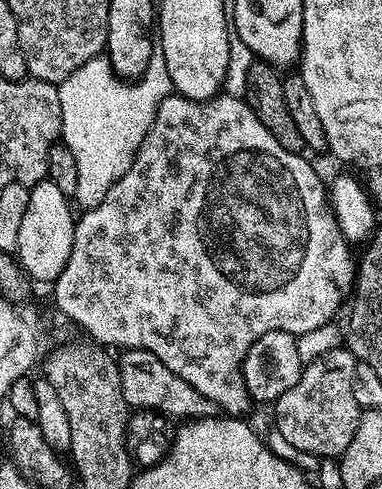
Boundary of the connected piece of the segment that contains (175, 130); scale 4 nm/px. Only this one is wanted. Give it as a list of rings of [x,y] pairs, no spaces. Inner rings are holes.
[[[180,95],[165,97],[163,103],[159,103],[155,119],[123,179],[116,181],[111,191],[103,195],[103,203],[99,203],[99,207],[86,209],[76,218],[71,259],[67,259],[67,267],[63,267],[51,285],[58,311],[70,317],[79,328],[86,329],[97,340],[94,342],[98,346],[112,347],[117,351],[151,351],[151,355],[163,359],[163,363],[167,363],[167,367],[171,367],[179,379],[191,383],[191,387],[212,401],[218,410],[229,415],[245,415],[251,406],[251,398],[241,379],[241,364],[249,348],[263,335],[267,335],[267,331],[287,331],[300,335],[315,331],[315,327],[330,324],[336,318],[333,316],[337,308],[346,304],[355,285],[355,257],[349,254],[350,242],[346,241],[341,228],[337,226],[320,175],[303,158],[301,153],[292,153],[279,147],[275,135],[271,135],[271,131],[259,123],[255,111],[251,111],[251,107],[241,97],[218,95],[204,103],[189,101]]]

